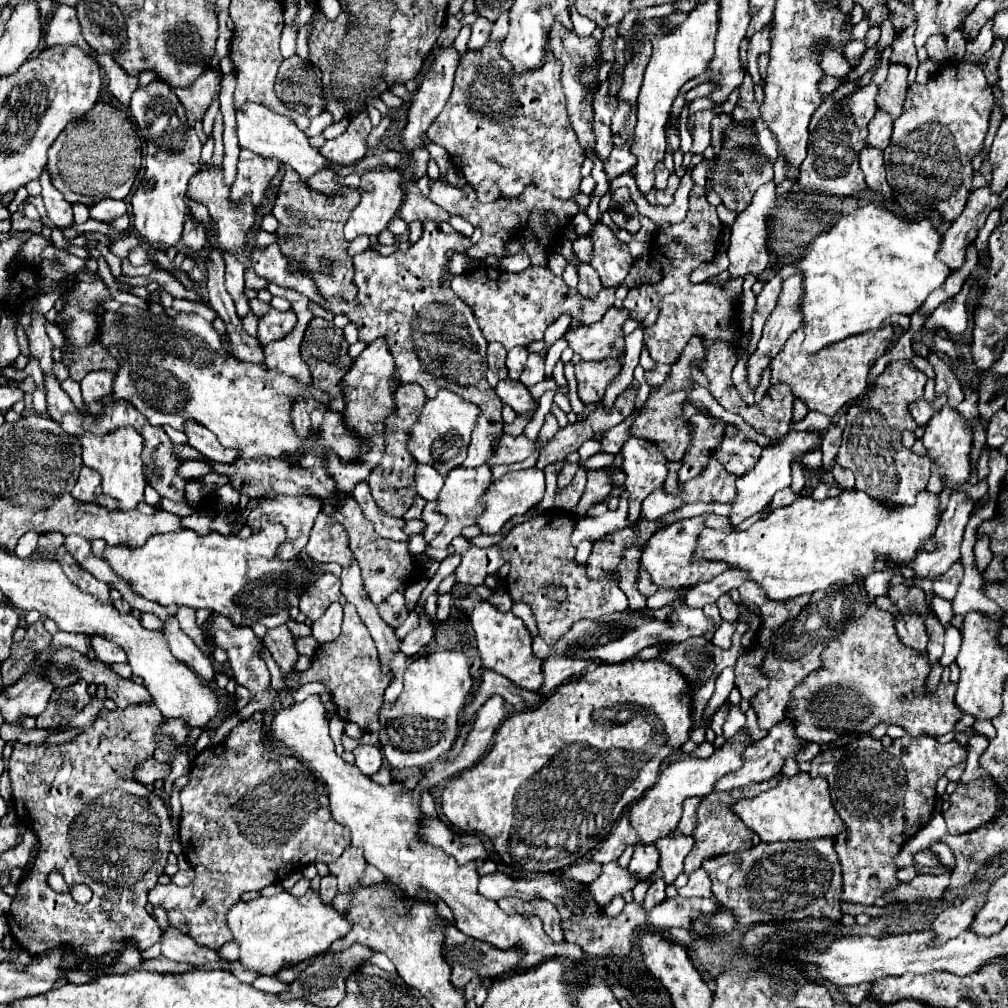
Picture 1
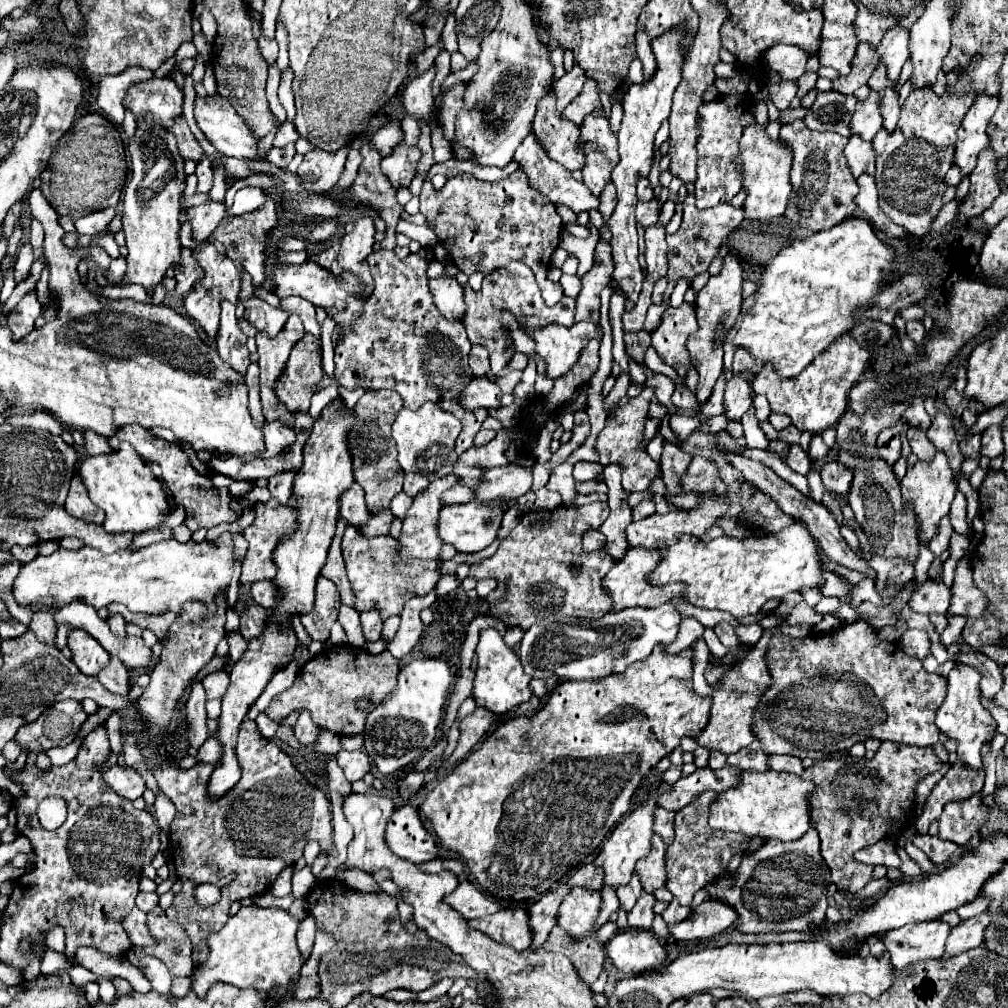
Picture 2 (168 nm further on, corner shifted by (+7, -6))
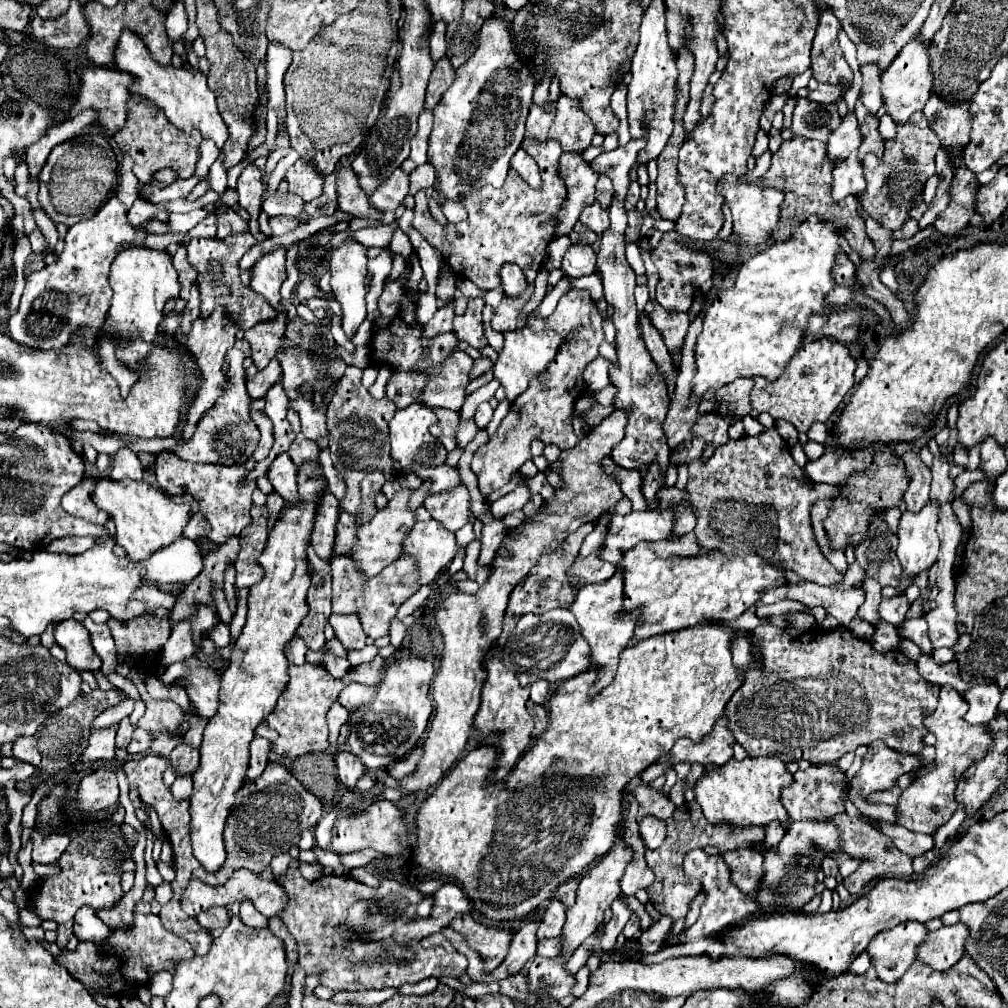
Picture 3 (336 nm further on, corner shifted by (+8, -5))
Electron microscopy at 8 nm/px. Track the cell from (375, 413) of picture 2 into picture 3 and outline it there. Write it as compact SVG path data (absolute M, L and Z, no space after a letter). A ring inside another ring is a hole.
M347 366L343 378L337 384L337 392L327 408L327 432L329 432L329 450L333 454L333 464L341 472L347 492L345 498L339 500L341 510L357 512L361 506L361 490L359 484L369 470L381 470L389 482L393 482L391 474L391 456L389 456L389 420L395 414L395 404L389 398L375 400L367 388L361 384L363 372L355 366Z

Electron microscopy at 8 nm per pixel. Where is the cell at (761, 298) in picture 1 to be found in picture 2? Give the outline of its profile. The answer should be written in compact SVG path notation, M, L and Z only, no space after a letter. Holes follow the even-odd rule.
M738 347L736 355L734 355L732 371L734 371L734 373L740 373L740 371L744 371L744 369L748 369L748 371L752 371L752 373L754 373L756 365L754 365L754 359L752 359L750 351L748 351L746 347Z

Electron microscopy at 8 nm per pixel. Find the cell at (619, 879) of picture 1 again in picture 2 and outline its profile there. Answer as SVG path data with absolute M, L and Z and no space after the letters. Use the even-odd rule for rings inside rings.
M574 887L562 901L558 911L558 925L572 935L582 935L592 929L602 905L598 891L586 891L586 887Z

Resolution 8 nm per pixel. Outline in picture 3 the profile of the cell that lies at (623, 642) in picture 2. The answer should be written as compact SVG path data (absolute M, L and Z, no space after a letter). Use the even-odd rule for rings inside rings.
M549 610L545 614L523 614L513 628L509 646L501 648L501 662L509 666L521 686L531 686L531 700L543 704L547 698L547 682L563 682L589 670L589 644L579 634L577 622L569 610Z

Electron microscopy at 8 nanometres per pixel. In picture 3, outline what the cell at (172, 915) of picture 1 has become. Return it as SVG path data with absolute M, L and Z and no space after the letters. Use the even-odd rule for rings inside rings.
M139 902L137 908L133 908L133 926L129 930L111 930L105 942L79 942L75 952L63 950L55 962L65 966L73 978L77 978L89 994L113 994L123 996L123 980L131 982L133 986L143 986L155 972L167 970L173 972L177 962L193 958L195 952L191 944L173 932L165 930L159 916L153 916L147 902ZM113 952L111 956L99 956Z

